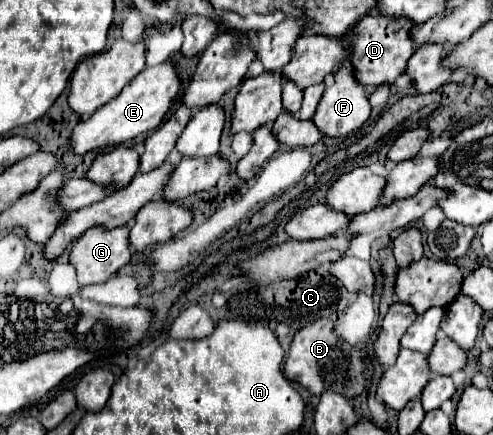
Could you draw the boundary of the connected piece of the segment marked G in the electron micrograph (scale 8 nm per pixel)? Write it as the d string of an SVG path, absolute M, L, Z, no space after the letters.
M119 226L113 230L105 228L89 228L85 236L81 236L73 246L69 254L69 264L77 270L77 282L79 286L89 284L103 284L107 282L117 270L121 270L125 264L131 262L131 250L129 250L129 230Z

